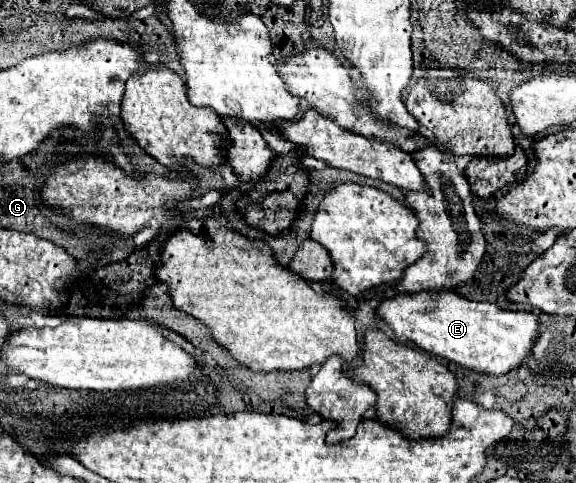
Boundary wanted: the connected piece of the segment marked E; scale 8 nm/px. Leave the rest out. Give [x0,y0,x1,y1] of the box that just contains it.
[378,292,538,374]

